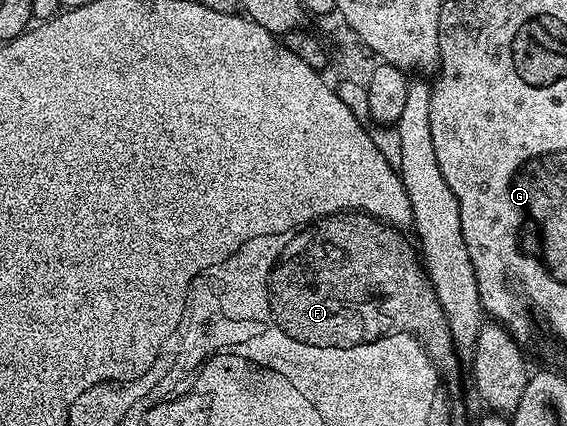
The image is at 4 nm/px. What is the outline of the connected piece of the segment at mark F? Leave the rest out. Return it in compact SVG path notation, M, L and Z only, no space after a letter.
M340 212L338 214L328 214L325 218L320 218L317 222L312 222L310 226L304 226L298 232L290 235L287 240L287 247L281 251L279 254L279 260L276 262L275 267L271 269L270 279L275 283L275 286L272 287L274 291L274 306L275 306L275 314L278 315L279 322L282 323L284 330L290 331L290 334L293 334L295 338L302 338L304 342L313 342L313 343L332 343L338 344L339 346L349 346L349 344L355 344L355 342L361 342L361 340L369 340L369 338L375 338L375 336L379 336L379 334L385 334L387 329L391 327L393 324L395 326L400 326L402 328L406 327L414 327L415 330L419 332L419 334L423 334L423 336L427 339L427 345L431 347L432 352L434 353L435 358L438 358L439 366L443 367L443 370L447 371L449 374L453 374L455 370L455 364L460 361L460 357L455 352L455 344L451 339L451 332L449 328L449 324L445 318L445 312L441 310L441 304L437 302L437 296L433 292L433 288L431 287L431 279L428 278L426 269L421 261L420 255L417 253L416 247L413 245L411 247L411 242L406 238L404 231L402 229L396 228L386 222L381 222L379 219L374 218L372 214L364 214L362 212Z

